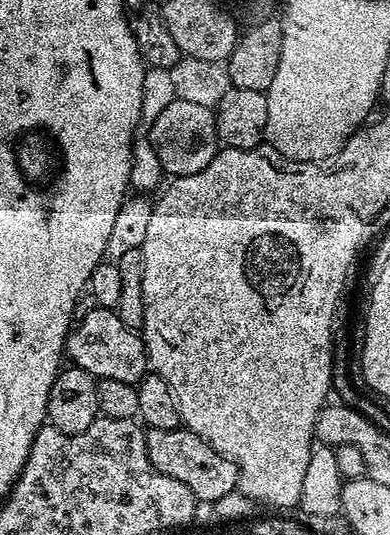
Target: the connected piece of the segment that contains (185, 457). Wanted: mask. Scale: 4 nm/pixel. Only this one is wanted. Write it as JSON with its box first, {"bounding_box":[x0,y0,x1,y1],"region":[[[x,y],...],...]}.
{"bounding_box":[146,426,238,502],"region":[[[179,426],[172,430],[156,430],[155,428],[146,428],[146,449],[148,450],[148,458],[152,462],[154,469],[160,474],[164,474],[168,478],[176,478],[176,482],[184,482],[184,486],[188,486],[188,490],[192,490],[195,500],[199,502],[213,502],[224,498],[224,494],[235,491],[238,487],[238,467],[224,454],[220,454],[208,442],[204,442],[204,438],[200,438],[189,428]]]}

